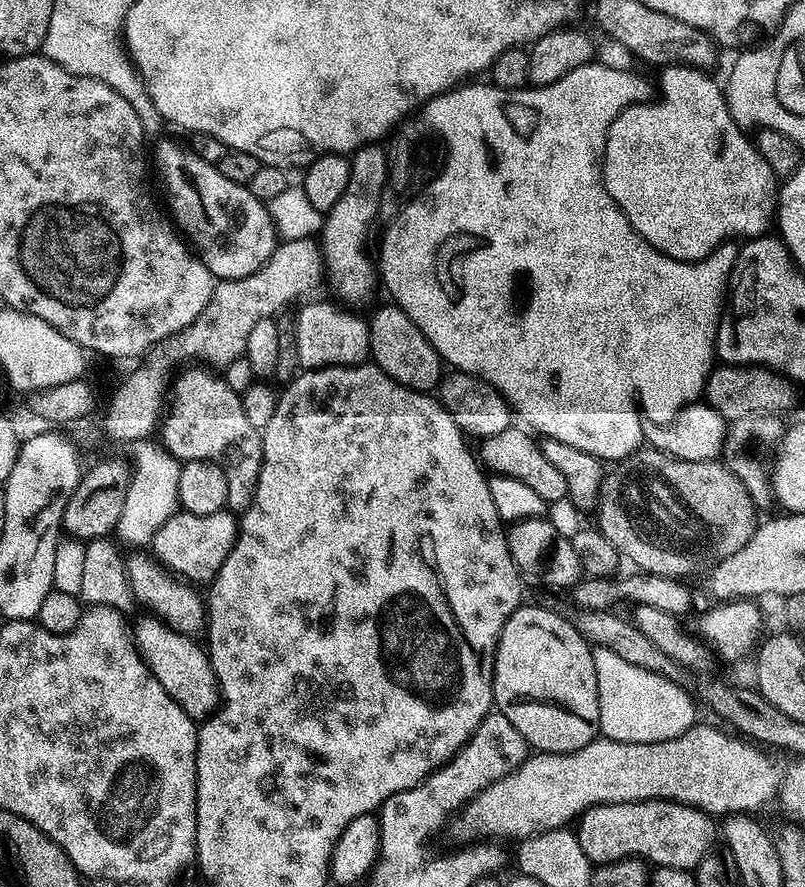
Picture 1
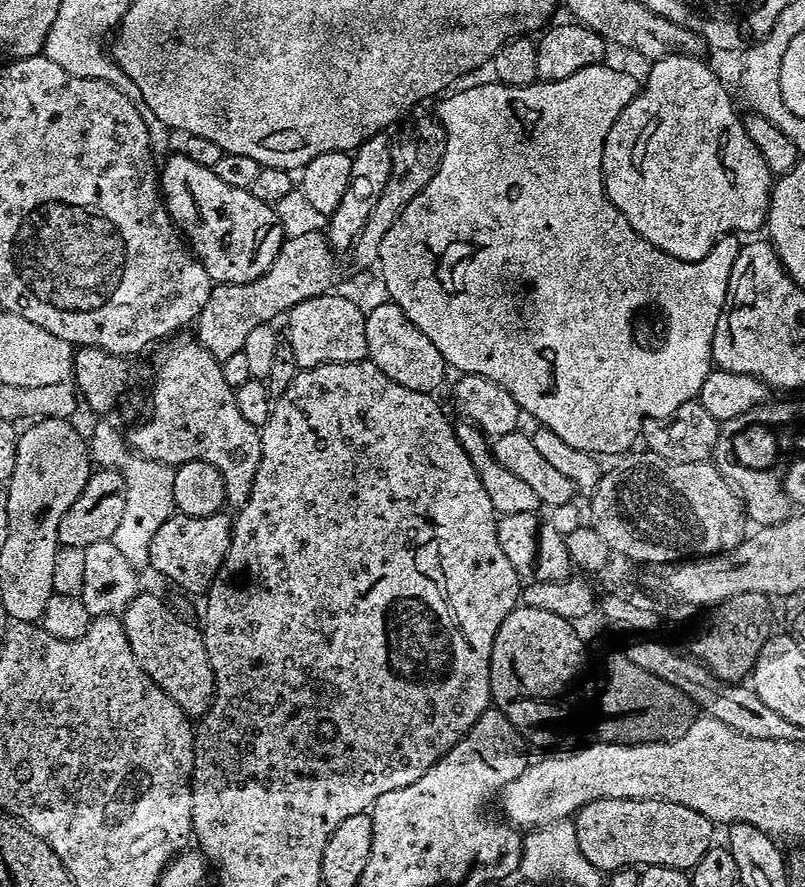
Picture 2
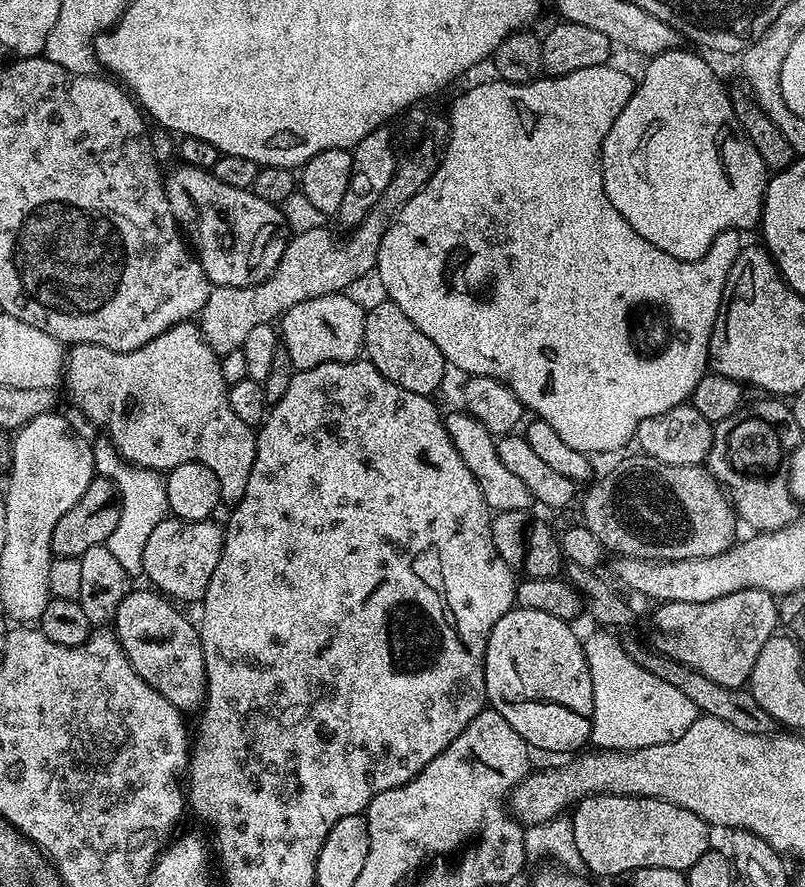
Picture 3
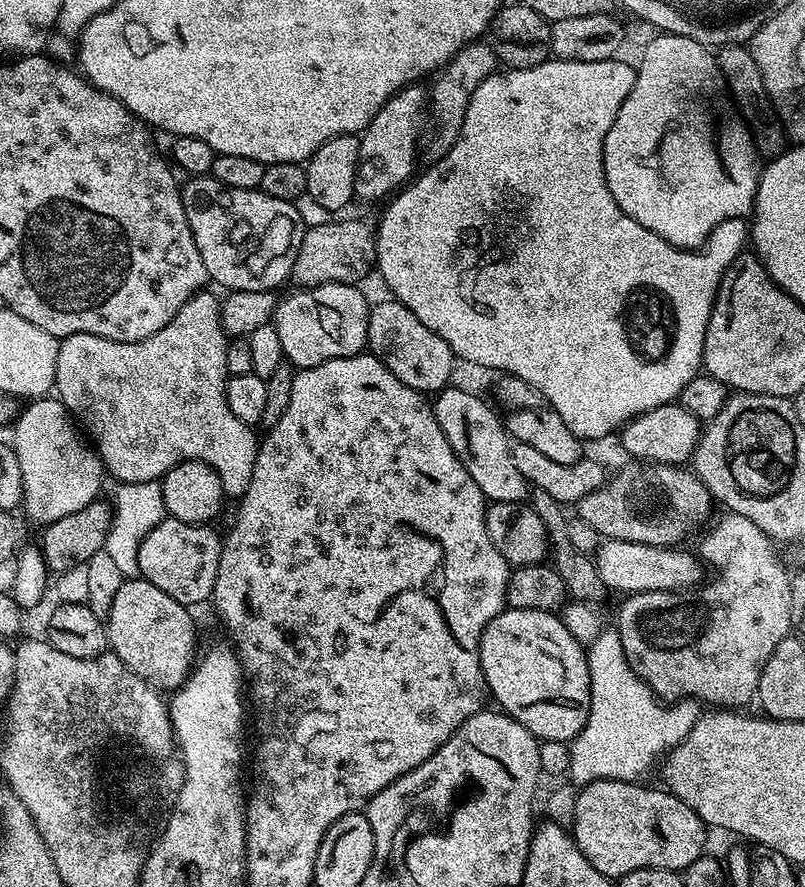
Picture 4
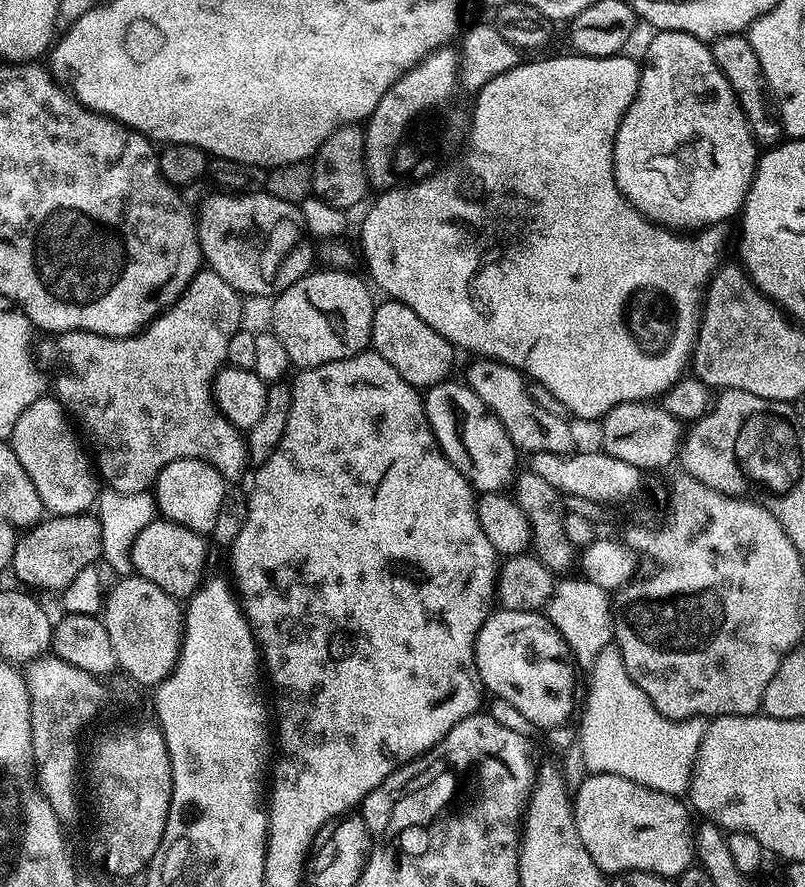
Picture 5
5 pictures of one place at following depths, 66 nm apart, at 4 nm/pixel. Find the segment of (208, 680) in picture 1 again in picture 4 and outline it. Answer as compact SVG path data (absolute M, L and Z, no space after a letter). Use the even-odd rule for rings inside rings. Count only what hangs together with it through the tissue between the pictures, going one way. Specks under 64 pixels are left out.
M143 578L125 579L118 594L115 595L114 604L106 619L108 629L108 642L111 651L120 659L126 667L138 678L142 678L147 684L151 684L157 690L175 690L188 681L189 674L198 659L196 652L196 624L185 605L174 602L170 594L158 590L149 580Z

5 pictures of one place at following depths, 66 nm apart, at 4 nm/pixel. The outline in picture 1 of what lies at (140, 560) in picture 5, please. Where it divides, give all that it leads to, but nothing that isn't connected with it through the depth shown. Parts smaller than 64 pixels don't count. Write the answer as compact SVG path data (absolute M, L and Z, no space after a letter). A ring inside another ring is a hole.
M178 510L162 526L158 526L158 534L154 534L150 552L169 572L191 582L193 585L211 585L218 570L222 570L222 562L230 554L236 544L238 520L233 513L225 510L214 514L190 514Z

